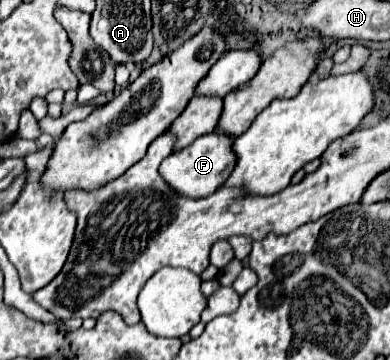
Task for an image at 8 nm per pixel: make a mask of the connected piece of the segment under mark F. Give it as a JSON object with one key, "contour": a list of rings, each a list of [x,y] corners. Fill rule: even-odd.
{"contour":[[[222,132],[204,134],[188,148],[170,154],[162,162],[160,174],[182,196],[190,196],[190,198],[210,196],[214,190],[222,186],[222,182],[226,182],[226,174],[230,174],[230,170],[234,168],[234,150],[230,150],[232,144],[234,144],[234,136],[230,134],[222,134]]]}

